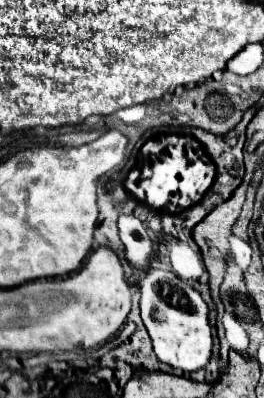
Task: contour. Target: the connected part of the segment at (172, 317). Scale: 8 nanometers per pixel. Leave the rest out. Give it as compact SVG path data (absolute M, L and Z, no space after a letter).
M152 267L138 281L138 287L142 293L142 321L152 339L156 357L166 365L188 373L204 369L214 349L214 335L210 325L210 309L202 295L186 281L180 281L176 275Z

